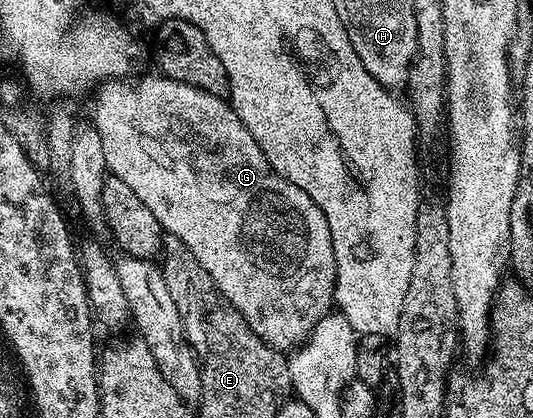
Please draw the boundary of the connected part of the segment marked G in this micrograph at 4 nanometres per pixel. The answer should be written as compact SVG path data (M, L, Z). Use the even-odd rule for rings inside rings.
M162 74L154 75L143 76L136 84L127 84L131 82L123 78L105 80L98 85L97 91L94 93L96 96L93 125L100 134L108 173L121 178L121 182L126 182L135 191L137 198L141 198L141 202L145 202L145 206L149 206L149 210L153 210L153 218L157 218L157 222L163 227L166 235L181 238L181 242L185 242L185 246L189 246L193 258L197 258L197 262L201 262L201 266L205 266L205 270L209 274L209 278L213 278L217 290L221 290L221 294L225 294L225 298L229 298L229 302L242 314L245 322L249 322L249 326L253 330L253 334L257 334L257 338L261 338L270 348L275 348L284 354L298 349L307 343L317 322L321 322L321 318L328 315L335 304L335 255L325 214L315 205L313 198L309 198L309 194L305 194L303 190L293 186L293 182L281 178L281 174L277 174L271 168L271 163L265 158L261 146L257 146L253 134L249 134L249 130L245 130L245 122L241 122L241 118L237 118L237 114L224 97L214 96L213 93L207 93L205 89L175 81Z

